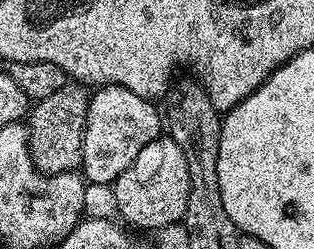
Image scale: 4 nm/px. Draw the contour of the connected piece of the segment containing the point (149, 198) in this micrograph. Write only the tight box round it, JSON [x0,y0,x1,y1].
[113,134,191,230]

